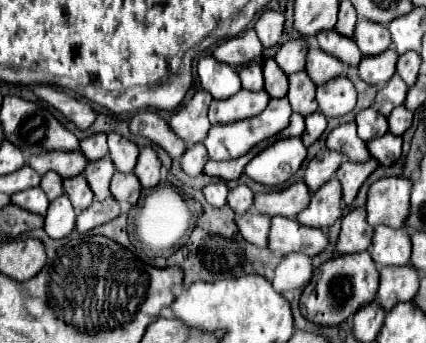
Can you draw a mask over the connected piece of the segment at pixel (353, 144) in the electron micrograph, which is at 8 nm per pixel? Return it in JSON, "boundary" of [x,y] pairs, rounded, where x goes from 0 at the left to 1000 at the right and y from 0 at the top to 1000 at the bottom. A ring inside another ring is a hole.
{"boundary":[[[810,359],[810,364],[796,364],[791,376],[782,376],[768,394],[763,423],[768,423],[768,434],[782,434],[782,440],[805,446],[819,469],[852,475],[852,469],[866,464],[862,423],[838,399],[833,359]]]}

